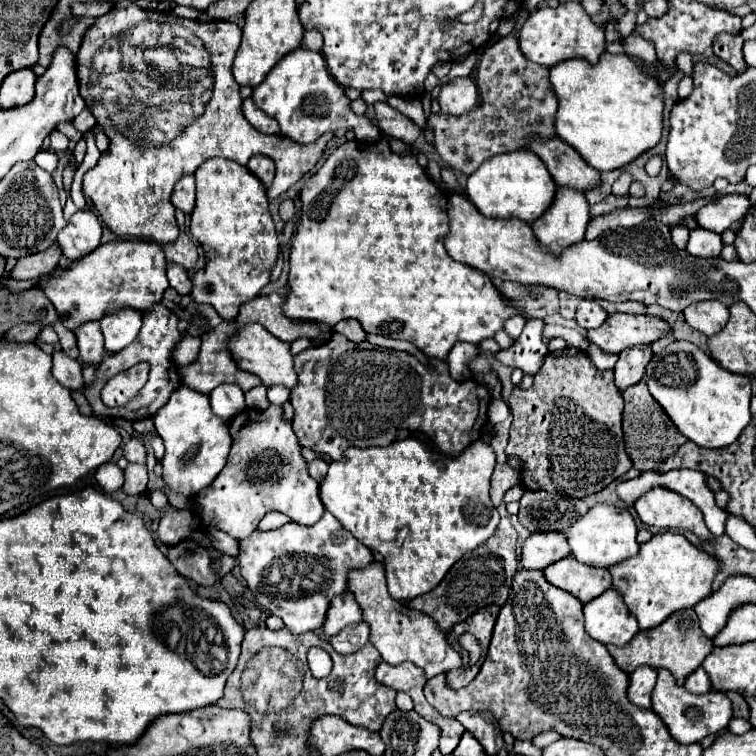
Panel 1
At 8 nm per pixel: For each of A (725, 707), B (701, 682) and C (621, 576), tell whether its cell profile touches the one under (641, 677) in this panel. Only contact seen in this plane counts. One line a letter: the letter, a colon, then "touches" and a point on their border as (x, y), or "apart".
A: touches (653, 689)
B: apart
C: apart

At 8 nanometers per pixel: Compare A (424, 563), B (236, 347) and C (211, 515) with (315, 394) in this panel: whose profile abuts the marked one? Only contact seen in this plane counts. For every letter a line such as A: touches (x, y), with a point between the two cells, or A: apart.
A: touches (448, 455)
B: touches (296, 372)
C: touches (295, 434)

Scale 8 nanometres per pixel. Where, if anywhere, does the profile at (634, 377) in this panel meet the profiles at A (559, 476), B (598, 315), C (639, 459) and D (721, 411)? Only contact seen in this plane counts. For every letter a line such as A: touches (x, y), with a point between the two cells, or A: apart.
A: touches (615, 382)
B: apart
C: touches (633, 384)
D: touches (647, 366)

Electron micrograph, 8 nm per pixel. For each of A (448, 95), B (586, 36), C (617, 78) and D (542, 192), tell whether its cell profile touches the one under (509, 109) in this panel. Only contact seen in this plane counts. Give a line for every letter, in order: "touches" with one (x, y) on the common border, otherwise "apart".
A: touches (474, 109)
B: touches (527, 57)
C: touches (555, 97)
D: touches (494, 155)

